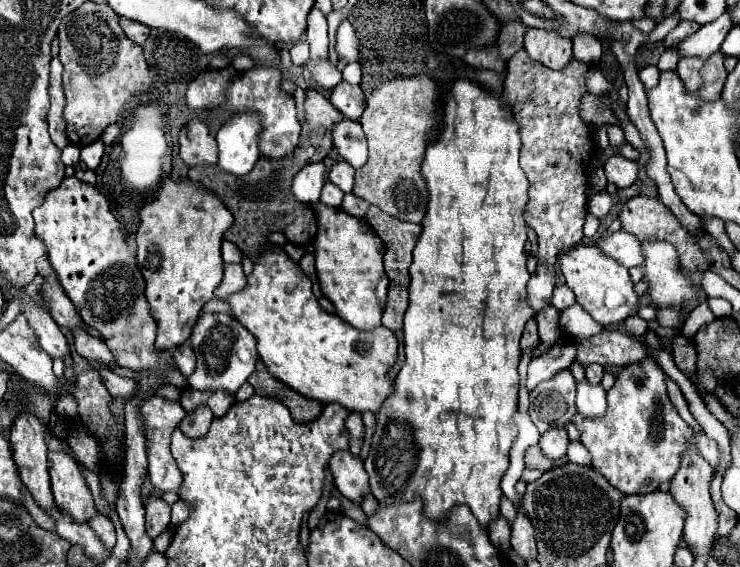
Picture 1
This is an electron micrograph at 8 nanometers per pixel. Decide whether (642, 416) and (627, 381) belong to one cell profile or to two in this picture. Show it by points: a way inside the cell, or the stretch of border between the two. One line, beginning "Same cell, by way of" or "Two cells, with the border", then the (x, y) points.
Same cell, by way of (634, 402)

